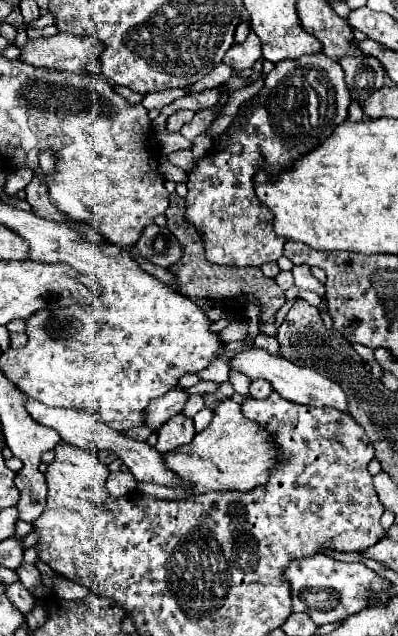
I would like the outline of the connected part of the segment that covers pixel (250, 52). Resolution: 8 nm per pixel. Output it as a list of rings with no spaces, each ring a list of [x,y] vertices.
[[[251,30],[243,44],[235,44],[235,46],[231,46],[231,50],[227,50],[227,54],[223,56],[223,62],[233,70],[243,72],[243,70],[253,68],[253,64],[259,58],[261,58],[261,42],[259,42],[257,34]]]

